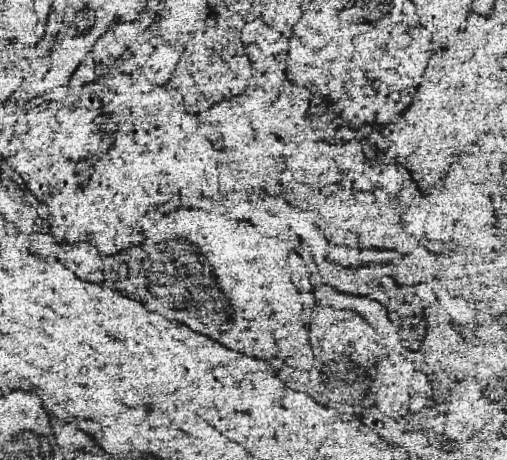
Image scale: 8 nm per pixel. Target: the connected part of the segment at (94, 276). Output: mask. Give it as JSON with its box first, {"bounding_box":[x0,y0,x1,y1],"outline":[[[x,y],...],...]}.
{"bounding_box":[56,242,102,282],"outline":[[[76,242],[76,244],[64,244],[60,250],[56,250],[56,258],[64,268],[68,268],[78,280],[84,282],[102,282],[102,260],[96,252],[96,248],[88,242]]]}

